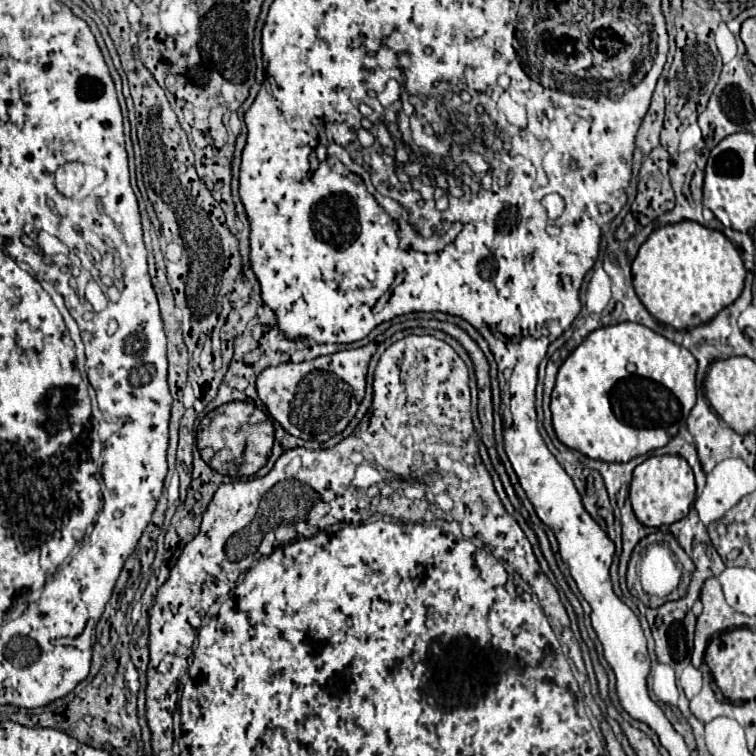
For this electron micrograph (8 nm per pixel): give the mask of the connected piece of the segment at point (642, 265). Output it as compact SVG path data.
M680 221L680 223L664 225L652 231L652 235L644 241L644 245L640 247L632 263L632 275L634 275L636 295L640 297L642 305L650 311L650 315L656 321L672 325L676 329L688 329L692 315L698 317L700 323L706 323L740 297L744 289L746 269L738 249L726 239L724 233L706 229L694 221Z

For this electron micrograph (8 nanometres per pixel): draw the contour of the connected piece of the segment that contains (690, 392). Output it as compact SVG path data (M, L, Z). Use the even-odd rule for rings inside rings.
M618 323L592 331L562 363L556 387L552 391L552 421L558 439L590 459L606 463L628 463L638 455L646 455L664 447L684 427L688 413L696 405L697 361L694 355L654 333L640 323ZM634 363L636 373L628 373L626 365Z

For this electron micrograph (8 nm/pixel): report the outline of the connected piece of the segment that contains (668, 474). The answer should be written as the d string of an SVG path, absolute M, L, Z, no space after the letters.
M652 455L634 469L634 479L630 485L630 501L638 521L646 527L672 525L684 519L696 497L696 483L692 469L678 455Z

